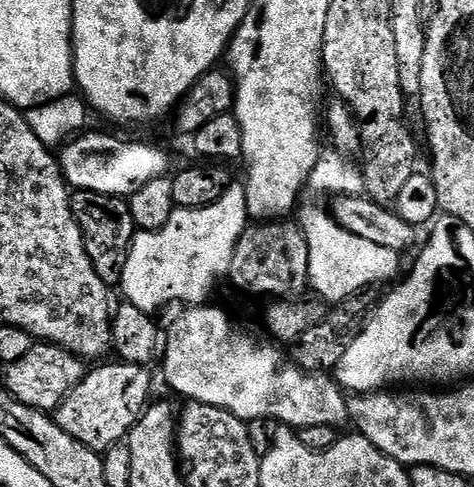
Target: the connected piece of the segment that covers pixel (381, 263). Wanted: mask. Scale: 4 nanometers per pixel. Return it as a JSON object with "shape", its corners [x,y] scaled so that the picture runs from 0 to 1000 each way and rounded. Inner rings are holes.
{"shape":[[[648,427],[635,435],[629,437],[633,444],[627,444],[627,452],[652,497],[652,530],[660,552],[652,583],[686,614],[722,620],[764,602],[764,591],[774,591],[797,575],[835,573],[831,567],[842,550],[844,520],[787,505],[787,497],[770,489],[753,489],[753,480],[741,480],[736,472],[722,468],[696,433]]]}

